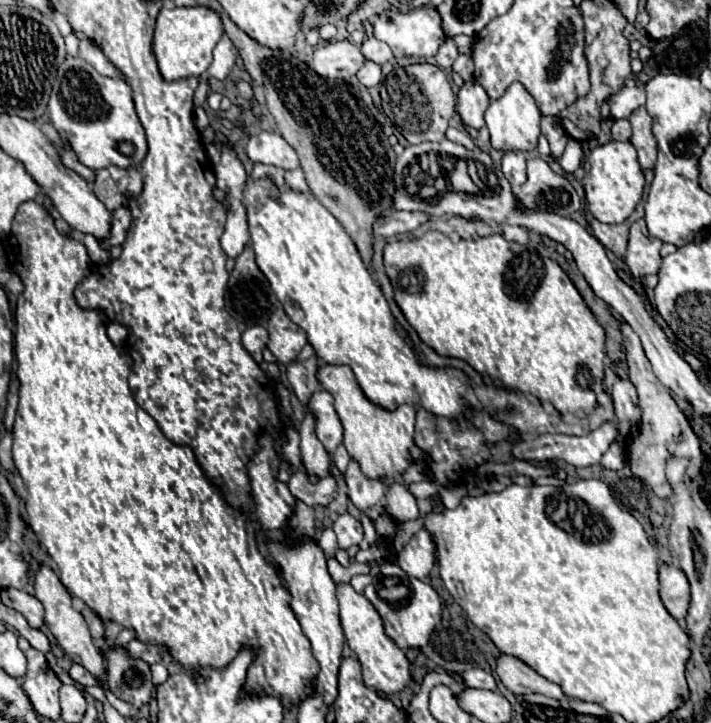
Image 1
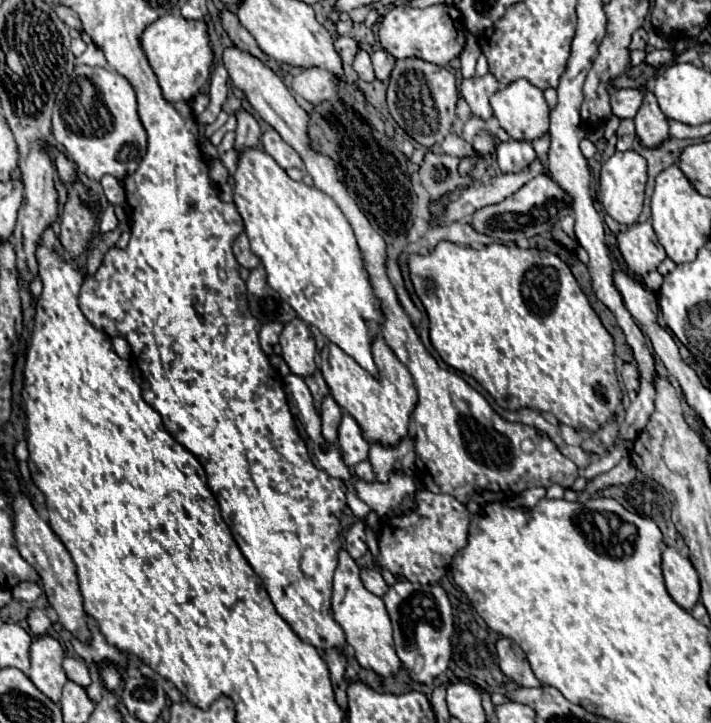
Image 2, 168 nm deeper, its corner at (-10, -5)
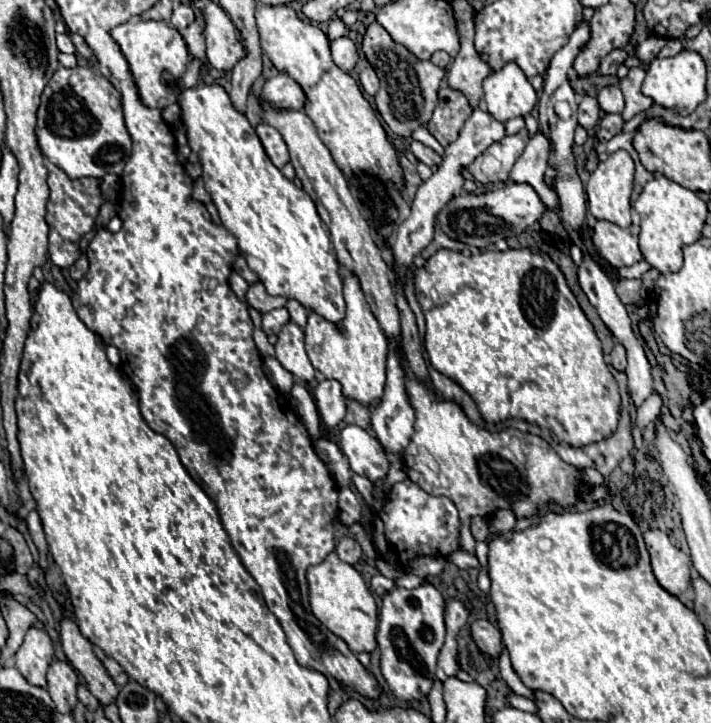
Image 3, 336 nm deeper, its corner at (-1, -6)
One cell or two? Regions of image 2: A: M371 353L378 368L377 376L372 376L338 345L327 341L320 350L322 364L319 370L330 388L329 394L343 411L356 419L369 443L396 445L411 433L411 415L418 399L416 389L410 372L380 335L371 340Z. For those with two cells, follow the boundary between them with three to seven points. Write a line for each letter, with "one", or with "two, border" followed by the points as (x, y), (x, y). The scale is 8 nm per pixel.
A: one

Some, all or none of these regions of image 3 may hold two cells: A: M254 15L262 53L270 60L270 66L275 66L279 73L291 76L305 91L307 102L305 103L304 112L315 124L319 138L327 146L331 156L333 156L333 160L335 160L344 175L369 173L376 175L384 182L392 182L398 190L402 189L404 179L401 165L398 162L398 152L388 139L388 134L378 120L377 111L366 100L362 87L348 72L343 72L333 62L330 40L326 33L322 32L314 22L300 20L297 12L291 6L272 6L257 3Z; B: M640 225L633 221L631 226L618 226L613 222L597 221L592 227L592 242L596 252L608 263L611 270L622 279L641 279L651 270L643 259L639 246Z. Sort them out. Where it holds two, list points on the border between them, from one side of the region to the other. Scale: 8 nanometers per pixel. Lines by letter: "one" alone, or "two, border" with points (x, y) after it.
A: one
B: two, border (643, 259), (629, 265), (615, 270)

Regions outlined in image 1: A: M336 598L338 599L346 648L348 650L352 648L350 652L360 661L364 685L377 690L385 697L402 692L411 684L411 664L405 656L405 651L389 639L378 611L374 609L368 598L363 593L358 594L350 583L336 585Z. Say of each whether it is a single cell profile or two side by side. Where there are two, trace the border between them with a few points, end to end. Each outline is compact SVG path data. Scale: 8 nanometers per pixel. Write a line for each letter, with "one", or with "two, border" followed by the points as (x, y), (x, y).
A: one

